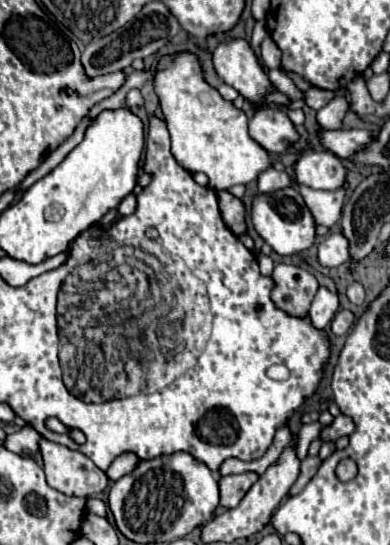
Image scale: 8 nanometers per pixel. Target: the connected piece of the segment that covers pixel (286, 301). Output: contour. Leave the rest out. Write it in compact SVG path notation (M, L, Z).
M278 264L272 278L276 282L272 290L274 304L292 316L306 316L318 290L318 280L308 270L288 264Z

